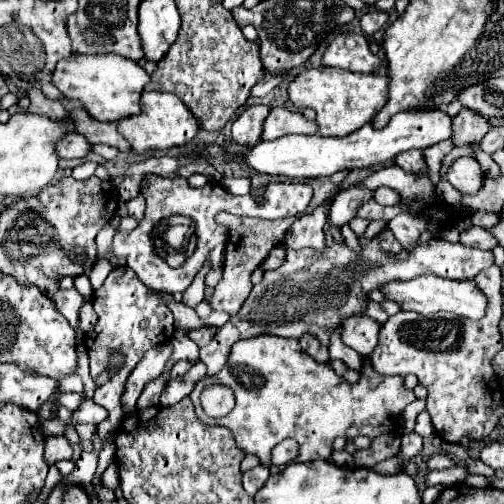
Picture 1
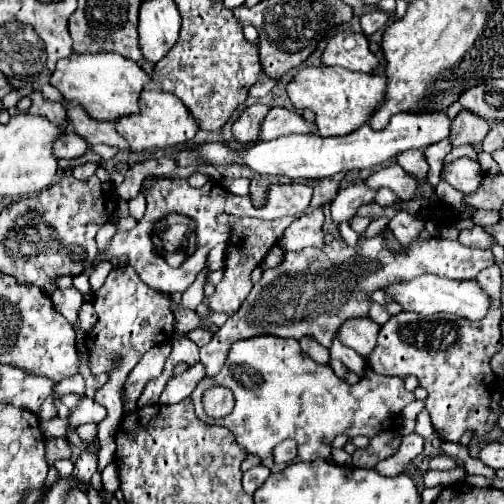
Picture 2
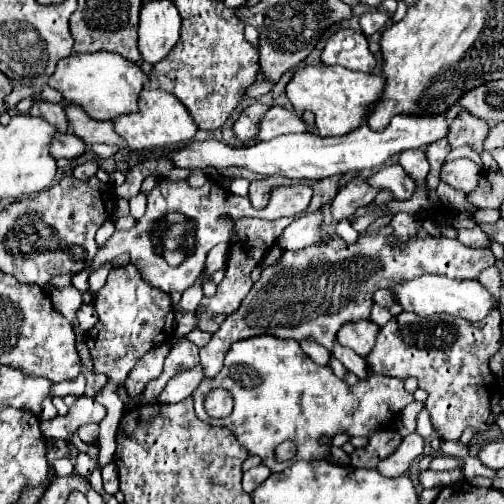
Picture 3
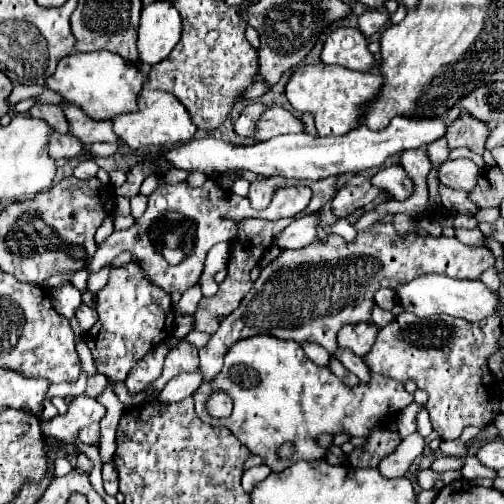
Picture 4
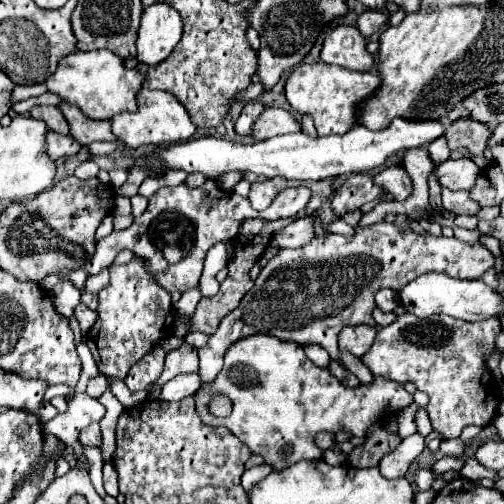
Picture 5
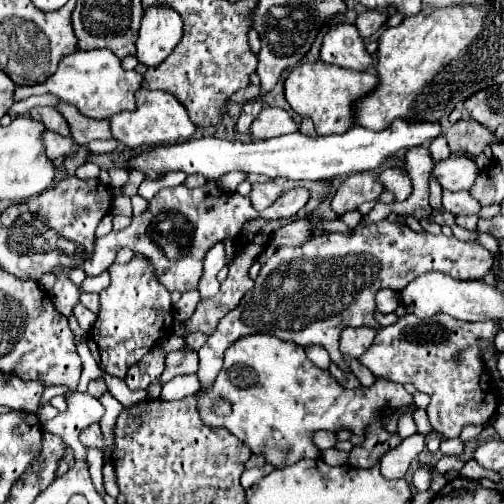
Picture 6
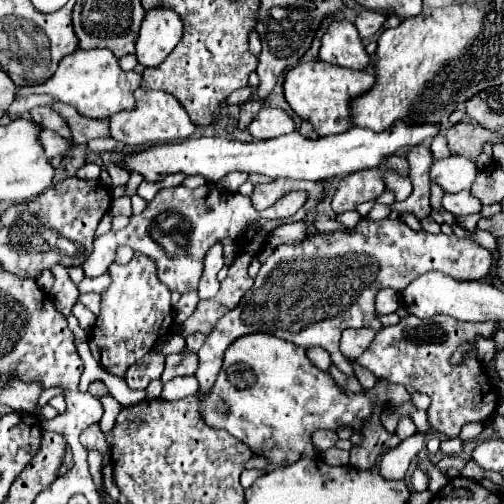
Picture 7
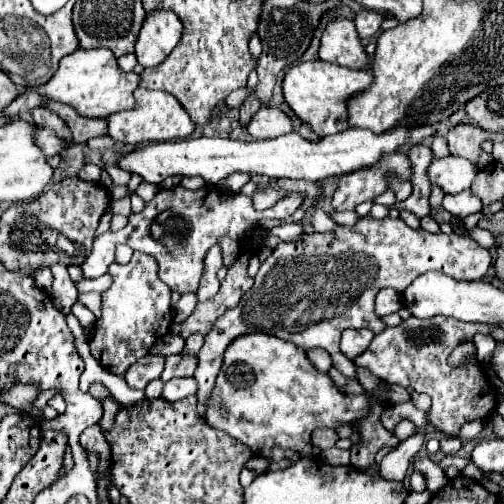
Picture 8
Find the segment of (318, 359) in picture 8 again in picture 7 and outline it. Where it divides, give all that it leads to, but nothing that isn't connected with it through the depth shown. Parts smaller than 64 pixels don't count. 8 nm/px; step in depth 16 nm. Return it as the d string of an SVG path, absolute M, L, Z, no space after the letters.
M312 348L312 350L306 350L306 356L314 362L314 366L318 370L326 370L332 366L332 360L330 360L330 354L324 352L322 348Z

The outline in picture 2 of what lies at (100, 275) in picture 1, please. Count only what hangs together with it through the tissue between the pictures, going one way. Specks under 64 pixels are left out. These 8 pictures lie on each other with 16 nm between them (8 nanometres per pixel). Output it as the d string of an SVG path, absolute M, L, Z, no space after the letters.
M102 262L100 266L96 266L92 272L90 272L90 290L92 292L96 292L98 288L102 288L102 284L106 282L106 276L108 276L108 272L112 270L112 264L110 262Z

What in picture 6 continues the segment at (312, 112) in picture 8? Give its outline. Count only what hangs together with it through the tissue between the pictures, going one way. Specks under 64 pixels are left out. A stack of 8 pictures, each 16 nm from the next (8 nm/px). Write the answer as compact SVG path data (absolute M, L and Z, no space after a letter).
M318 60L298 64L288 72L284 82L284 96L296 114L302 118L308 116L314 122L318 136L344 134L352 128L352 104L366 96L376 86L376 82L378 78L374 72L356 72Z

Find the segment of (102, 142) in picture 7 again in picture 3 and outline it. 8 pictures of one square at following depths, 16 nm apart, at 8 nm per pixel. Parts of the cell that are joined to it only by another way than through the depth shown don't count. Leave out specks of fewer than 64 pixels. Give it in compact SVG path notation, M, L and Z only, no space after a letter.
M92 144L90 150L92 150L96 156L100 156L100 158L110 158L110 156L114 156L114 154L118 152L118 148L112 146L112 144Z

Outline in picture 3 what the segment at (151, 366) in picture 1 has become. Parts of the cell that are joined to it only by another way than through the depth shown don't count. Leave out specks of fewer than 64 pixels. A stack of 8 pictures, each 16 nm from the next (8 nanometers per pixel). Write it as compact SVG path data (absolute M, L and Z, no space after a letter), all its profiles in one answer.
M160 344L160 346L152 348L150 352L146 352L144 358L140 358L136 362L136 366L130 370L130 374L126 378L126 388L132 398L138 396L140 392L144 392L146 384L150 380L156 380L162 374L162 366L164 366L168 352L170 352L170 346Z

